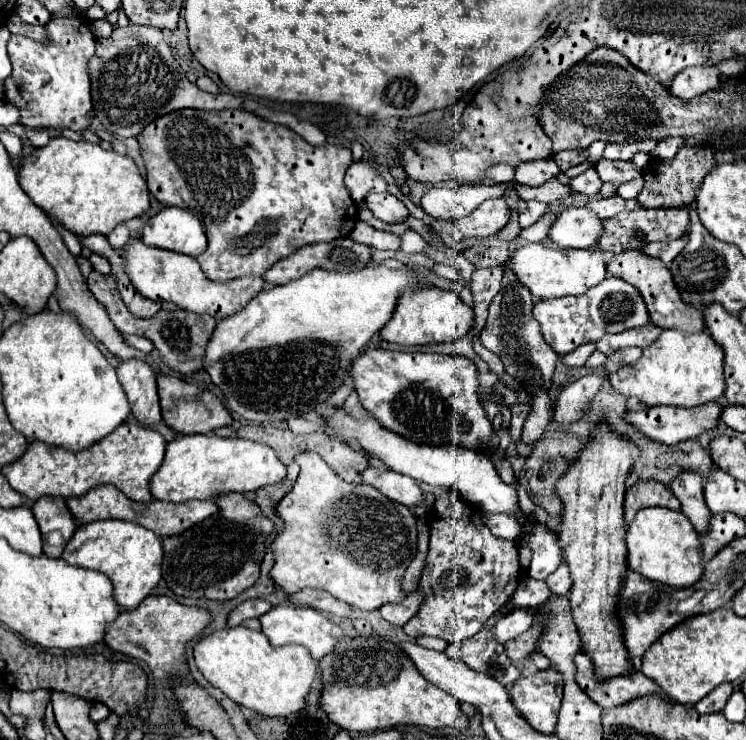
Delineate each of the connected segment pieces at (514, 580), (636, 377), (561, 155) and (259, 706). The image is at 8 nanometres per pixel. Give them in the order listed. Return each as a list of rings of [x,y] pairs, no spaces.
[[[446,490],[434,502],[430,550],[418,582],[426,594],[418,614],[402,628],[412,638],[438,636],[446,642],[462,642],[476,634],[518,586],[518,544],[492,536],[482,516],[470,518],[464,512],[458,490]]]
[[[664,330],[650,346],[642,348],[642,356],[634,364],[608,374],[610,386],[626,396],[638,398],[646,406],[680,406],[694,408],[718,400],[724,390],[724,354],[706,332],[686,334],[680,330]]]
[[[588,149],[577,150],[564,150],[564,152],[558,152],[552,156],[554,162],[558,164],[560,170],[568,170],[572,166],[578,166],[582,164],[588,158]]]
[[[246,626],[222,628],[204,636],[194,646],[194,660],[204,678],[220,688],[230,700],[262,716],[288,716],[304,708],[304,698],[316,680],[316,662],[304,646],[288,644],[274,648],[260,630]]]

